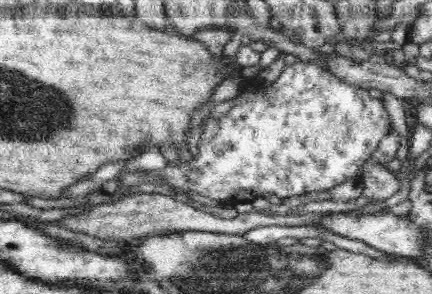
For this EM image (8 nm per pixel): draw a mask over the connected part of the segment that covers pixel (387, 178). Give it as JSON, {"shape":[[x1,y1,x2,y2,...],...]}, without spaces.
{"shape":[[371,158,362,165,359,173,362,174,363,196,371,203,384,201,400,191,400,175,390,172,386,165,379,165]]}

